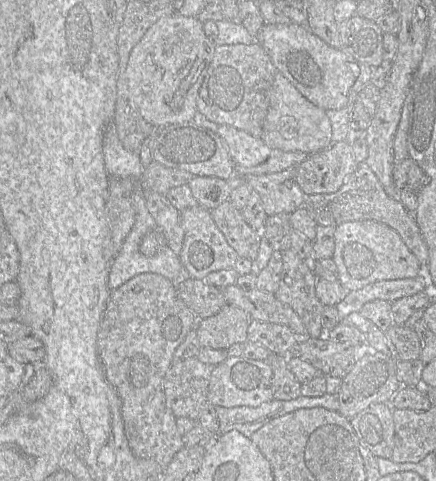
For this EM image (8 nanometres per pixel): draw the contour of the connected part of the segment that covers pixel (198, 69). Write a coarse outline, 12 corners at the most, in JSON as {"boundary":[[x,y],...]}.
{"boundary":[[165,16],[131,50],[131,98],[159,128],[193,120],[215,49]]}

